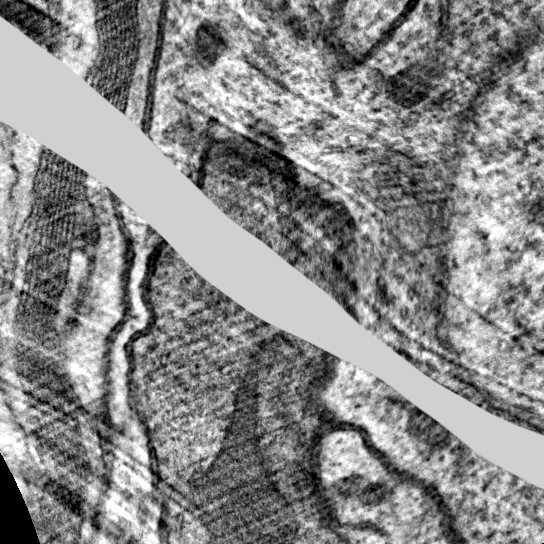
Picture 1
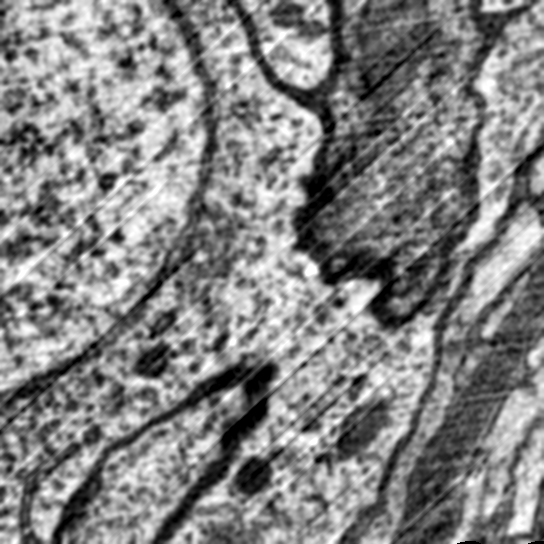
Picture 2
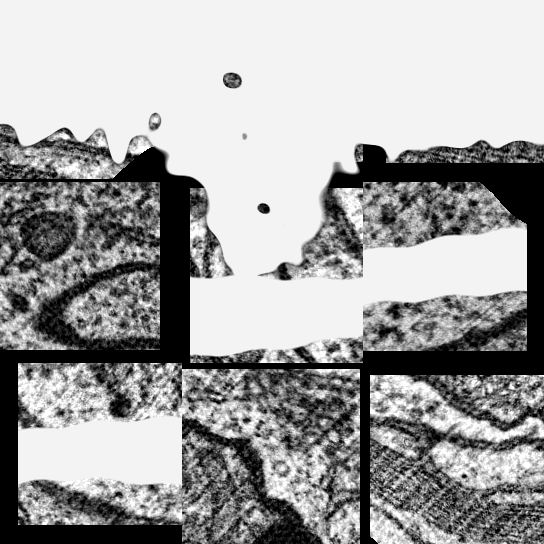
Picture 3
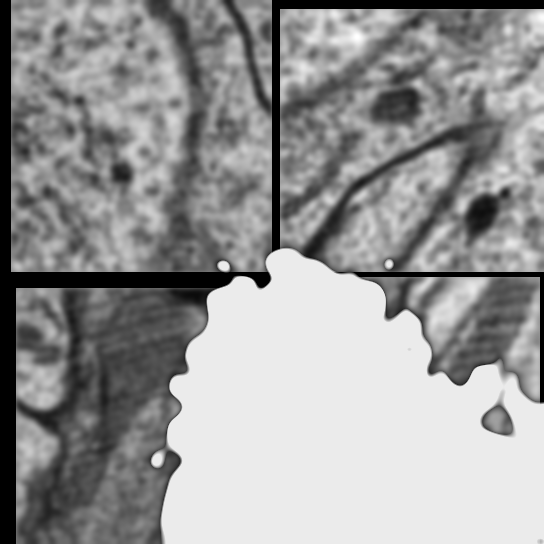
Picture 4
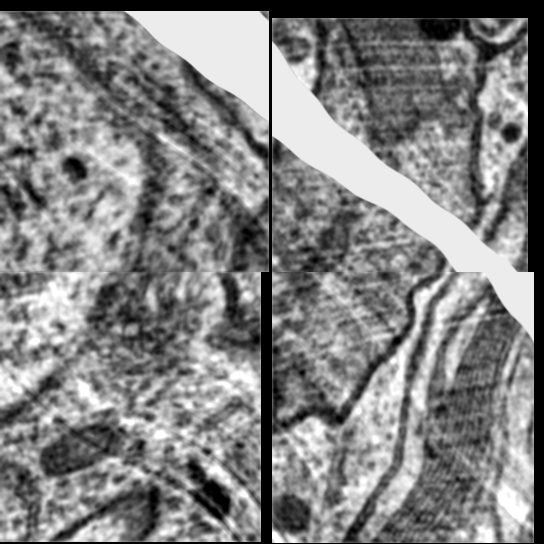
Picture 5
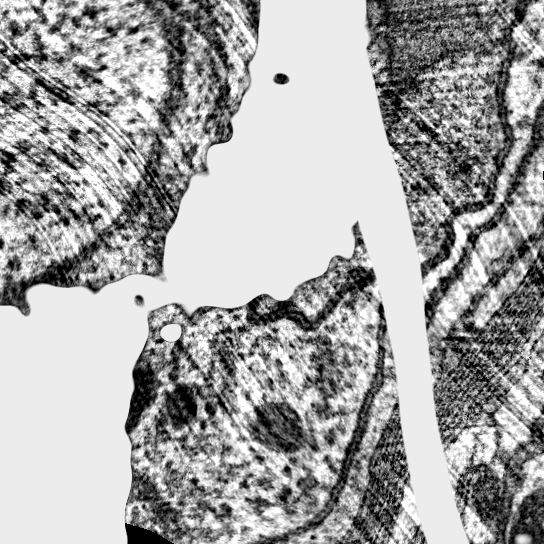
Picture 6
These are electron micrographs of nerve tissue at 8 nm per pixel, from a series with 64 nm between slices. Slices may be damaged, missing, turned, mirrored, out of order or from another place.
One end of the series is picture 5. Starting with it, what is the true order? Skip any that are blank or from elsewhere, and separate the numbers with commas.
5, 6, 1, 3, 4, 2

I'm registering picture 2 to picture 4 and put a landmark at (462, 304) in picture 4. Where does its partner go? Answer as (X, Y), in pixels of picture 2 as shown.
(511, 259)

